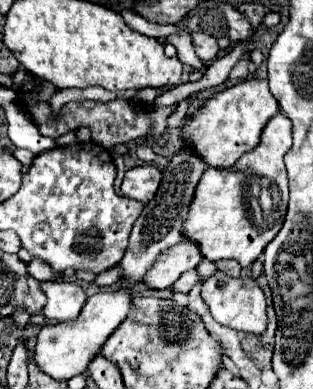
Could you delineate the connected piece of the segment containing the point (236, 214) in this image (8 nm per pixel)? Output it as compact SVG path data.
M282 112L274 116L262 132L260 144L246 152L232 168L208 168L192 200L188 220L184 222L184 236L200 244L204 258L216 262L220 258L234 258L242 268L250 266L266 248L266 244L280 232L284 216L288 212L288 178L284 168L284 156L292 148L292 122Z

